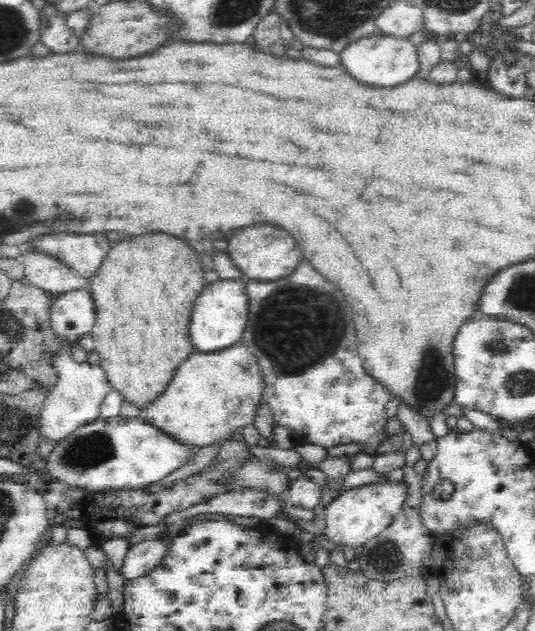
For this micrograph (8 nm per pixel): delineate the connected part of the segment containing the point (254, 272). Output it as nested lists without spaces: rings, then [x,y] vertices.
[[[256,222],[256,224],[244,226],[242,230],[236,230],[228,236],[230,238],[227,238],[226,250],[230,260],[234,261],[245,280],[268,282],[285,277],[298,266],[302,259],[294,238],[288,232],[284,232],[276,226],[270,226],[270,224]]]

